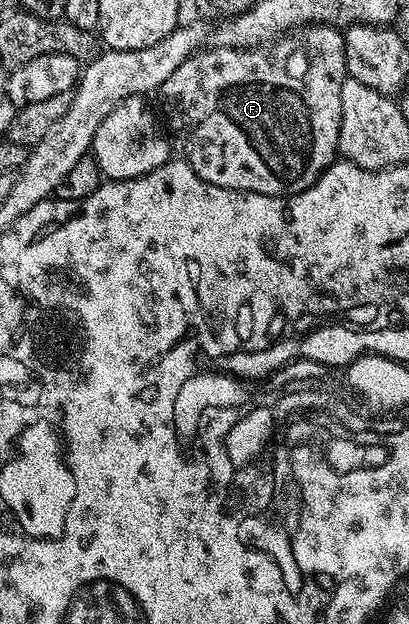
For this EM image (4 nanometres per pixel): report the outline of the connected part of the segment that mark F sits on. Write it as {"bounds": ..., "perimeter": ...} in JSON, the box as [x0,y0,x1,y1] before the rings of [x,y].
{"bounds":[158,27,349,196],"perimeter":[[[336,27],[333,32],[320,32],[320,60],[312,60],[312,92],[304,92],[304,80],[300,80],[300,100],[278,98],[278,94],[281,92],[285,95],[289,93],[289,89],[284,88],[284,84],[292,84],[292,80],[284,80],[284,76],[276,76],[276,72],[272,72],[273,61],[269,57],[264,57],[262,53],[263,51],[260,50],[246,48],[205,47],[188,56],[186,62],[182,62],[182,66],[178,66],[178,70],[174,70],[174,74],[170,74],[170,78],[166,78],[166,82],[158,89],[158,97],[160,96],[161,102],[164,103],[165,117],[163,116],[163,119],[166,121],[171,143],[178,153],[179,159],[187,162],[194,170],[194,174],[198,174],[198,178],[202,178],[214,186],[233,188],[239,192],[257,192],[267,196],[292,196],[296,192],[309,188],[338,156],[340,123],[342,122],[342,82],[349,79],[346,54],[344,53],[344,32],[339,27]]]}

